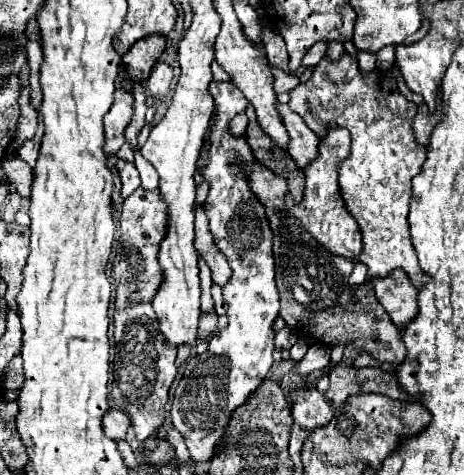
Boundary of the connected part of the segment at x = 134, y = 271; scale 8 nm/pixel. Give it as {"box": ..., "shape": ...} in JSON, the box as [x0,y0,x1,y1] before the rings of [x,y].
{"box":[111,187,169,309],"shape":[[[139,187],[129,195],[129,199],[123,201],[121,207],[121,237],[117,241],[117,255],[113,259],[113,269],[111,277],[117,285],[117,297],[115,297],[115,307],[125,309],[131,303],[151,303],[155,293],[159,291],[165,273],[161,271],[161,265],[157,261],[159,255],[159,245],[167,235],[169,227],[169,215],[167,215],[167,205],[161,197],[159,189],[147,191]]]}

